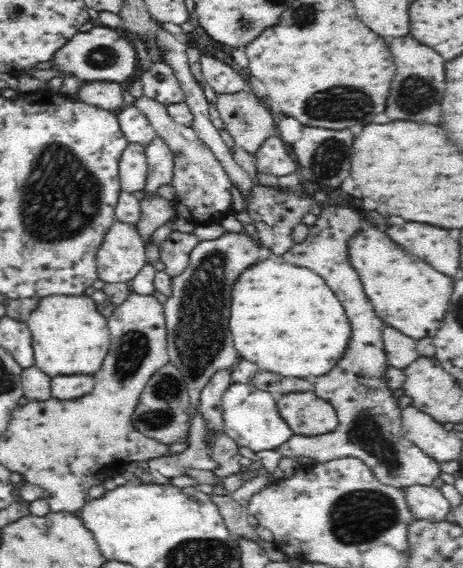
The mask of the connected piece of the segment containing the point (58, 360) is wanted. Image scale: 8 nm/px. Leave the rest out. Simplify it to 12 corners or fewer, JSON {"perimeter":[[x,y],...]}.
{"perimeter":[[86,295],[42,298],[28,318],[50,379],[92,376],[111,345]]}

